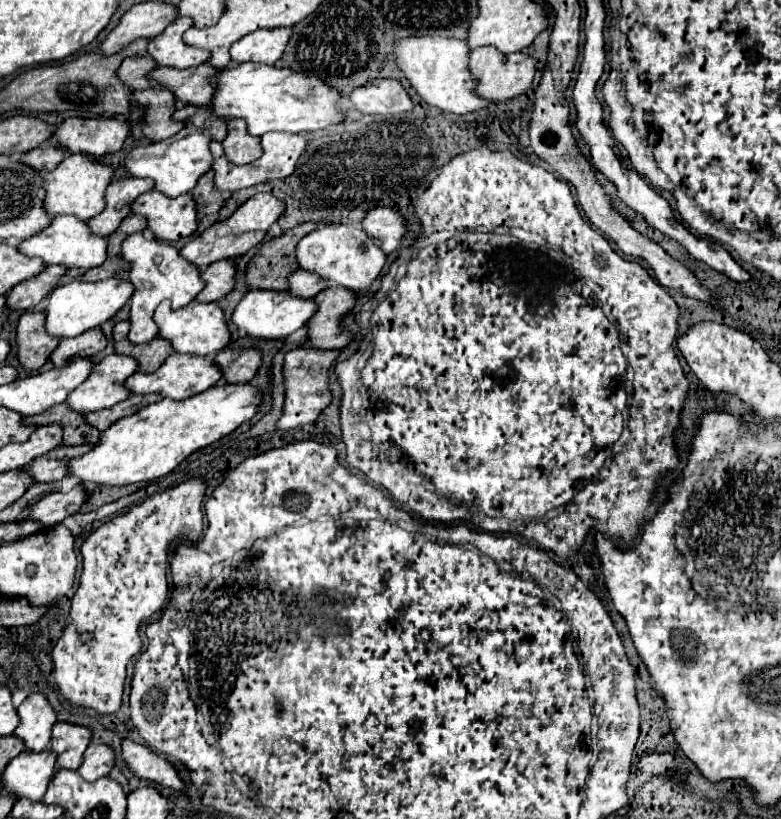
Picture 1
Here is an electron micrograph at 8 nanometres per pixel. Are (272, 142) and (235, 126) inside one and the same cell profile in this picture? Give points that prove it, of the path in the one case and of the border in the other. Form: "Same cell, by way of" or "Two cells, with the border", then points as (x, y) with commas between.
Two cells, with the border (222, 143), (225, 157), (233, 165), (244, 165), (255, 162), (258, 158), (260, 158), (261, 144), (259, 137)

